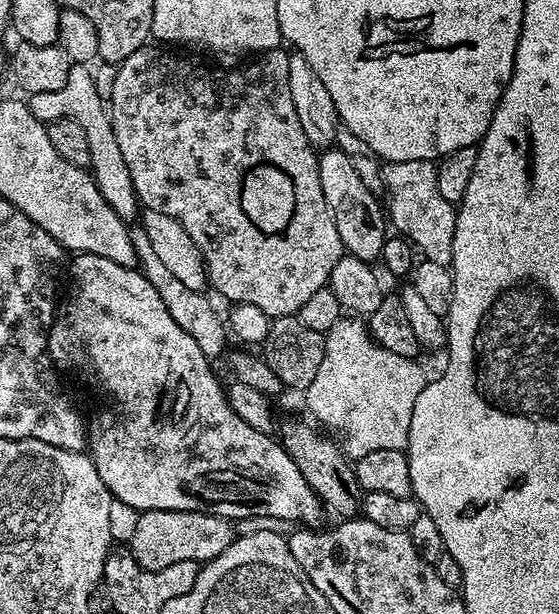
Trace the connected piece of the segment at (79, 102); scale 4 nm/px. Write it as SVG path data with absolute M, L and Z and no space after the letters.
M86 64L71 65L68 84L60 88L60 92L40 92L29 99L28 105L33 114L44 123L52 123L58 118L71 118L80 124L80 128L84 128L84 136L88 136L88 144L92 147L94 182L100 188L101 195L122 219L135 219L140 212L140 203L135 194L131 173L121 155L120 144L116 142L103 91L94 79L94 70Z

